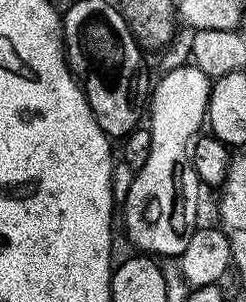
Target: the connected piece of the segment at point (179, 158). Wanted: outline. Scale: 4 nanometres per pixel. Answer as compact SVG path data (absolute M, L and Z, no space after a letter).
M191 64L166 71L157 80L156 87L153 90L151 87L152 111L146 114L152 121L150 156L146 156L146 164L133 173L130 192L122 200L124 230L140 249L137 251L159 255L161 259L179 259L198 227L196 213L200 210L202 185L192 166L190 147L208 117L211 87L210 79Z

